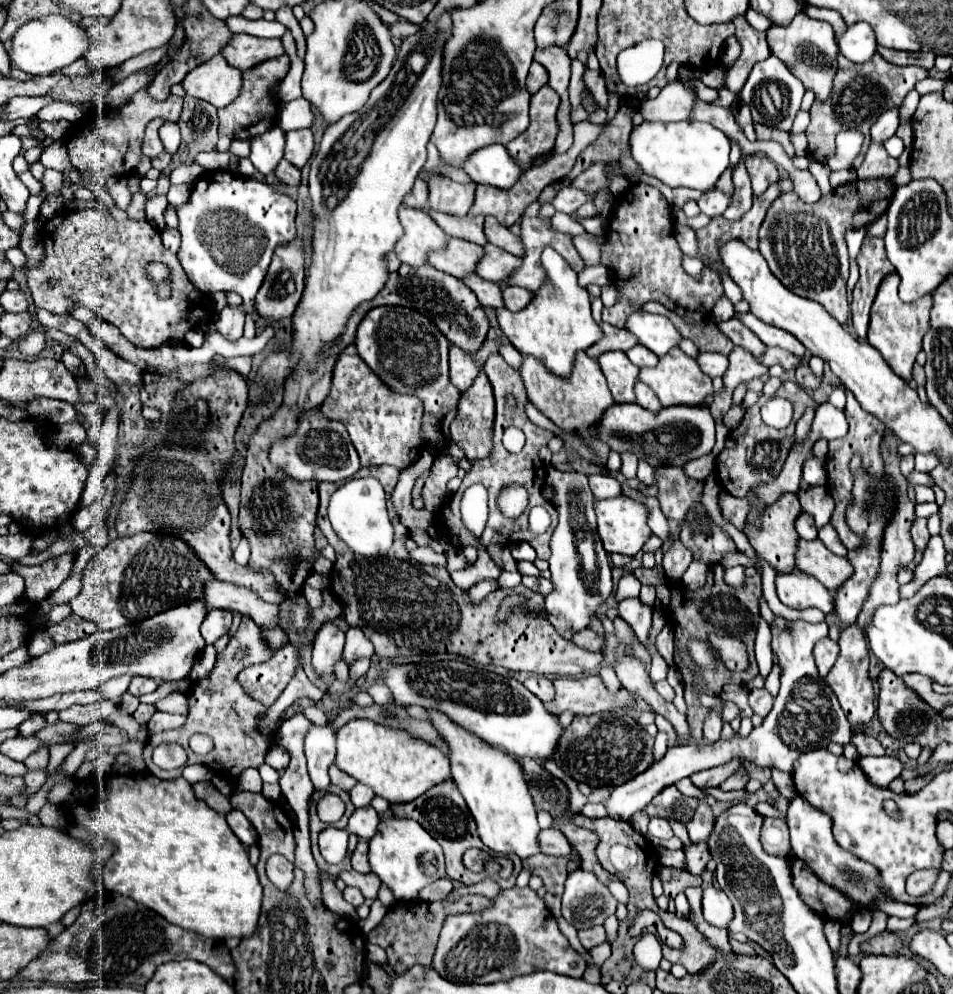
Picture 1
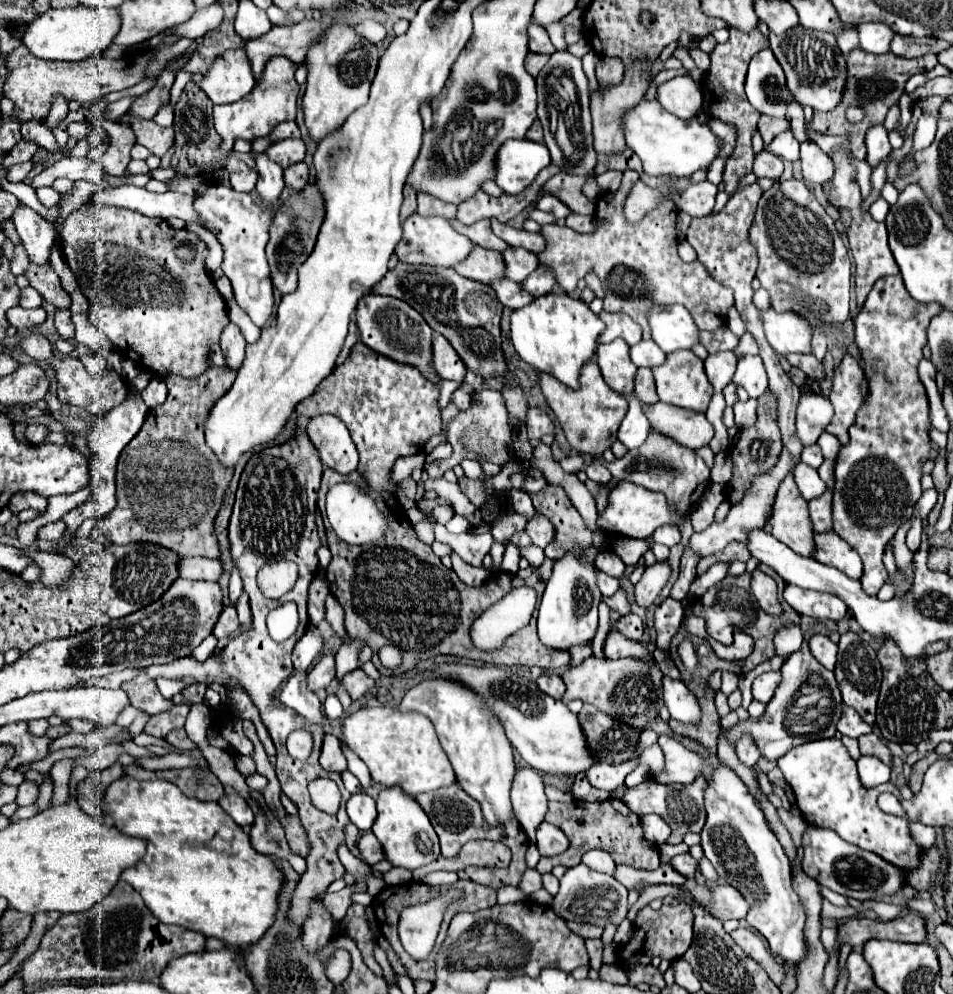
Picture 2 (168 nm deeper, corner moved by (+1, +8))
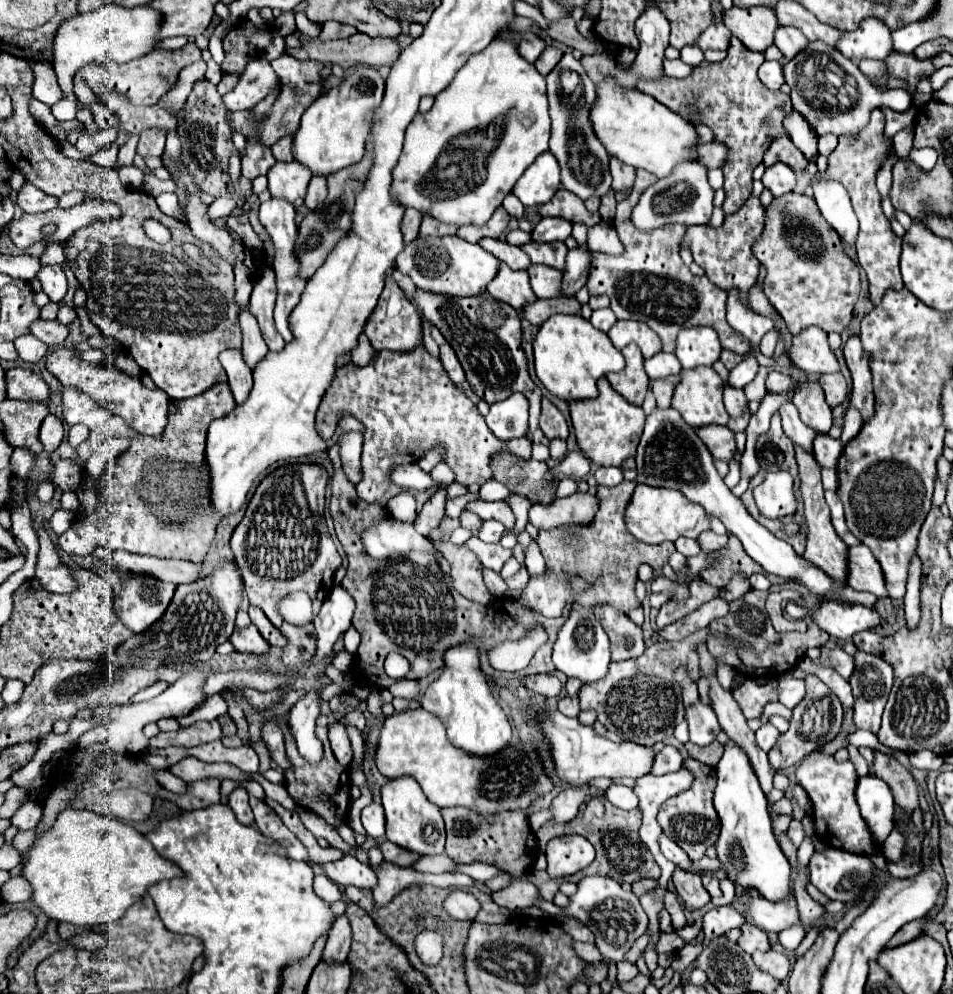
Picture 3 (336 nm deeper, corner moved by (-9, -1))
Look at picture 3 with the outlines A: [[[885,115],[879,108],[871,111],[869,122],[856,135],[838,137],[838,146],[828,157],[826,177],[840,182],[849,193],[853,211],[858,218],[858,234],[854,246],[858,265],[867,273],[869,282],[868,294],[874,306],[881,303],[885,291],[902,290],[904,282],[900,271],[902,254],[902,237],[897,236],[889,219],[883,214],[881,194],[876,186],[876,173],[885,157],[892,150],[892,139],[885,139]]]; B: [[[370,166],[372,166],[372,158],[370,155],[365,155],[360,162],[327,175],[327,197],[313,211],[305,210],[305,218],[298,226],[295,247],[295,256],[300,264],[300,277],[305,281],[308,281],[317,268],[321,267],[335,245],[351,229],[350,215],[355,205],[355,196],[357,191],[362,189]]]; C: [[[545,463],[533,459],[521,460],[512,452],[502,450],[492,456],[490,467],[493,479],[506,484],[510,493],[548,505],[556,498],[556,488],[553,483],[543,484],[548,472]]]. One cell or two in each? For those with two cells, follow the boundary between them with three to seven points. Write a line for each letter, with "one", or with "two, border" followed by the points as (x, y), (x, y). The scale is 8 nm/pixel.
A: one
B: one
C: one

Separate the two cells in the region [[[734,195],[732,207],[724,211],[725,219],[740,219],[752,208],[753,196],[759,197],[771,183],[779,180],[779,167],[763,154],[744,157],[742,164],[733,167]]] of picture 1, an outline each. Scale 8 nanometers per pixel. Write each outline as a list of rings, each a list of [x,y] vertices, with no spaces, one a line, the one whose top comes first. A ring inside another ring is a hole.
[[[763,154],[744,157],[742,165],[745,165],[751,180],[753,196],[763,195],[771,183],[779,180],[779,167]]]
[[[745,165],[733,167],[732,179],[734,183],[734,195],[731,196],[732,207],[724,211],[724,217],[725,219],[740,219],[748,209],[752,208],[753,204],[753,189]]]

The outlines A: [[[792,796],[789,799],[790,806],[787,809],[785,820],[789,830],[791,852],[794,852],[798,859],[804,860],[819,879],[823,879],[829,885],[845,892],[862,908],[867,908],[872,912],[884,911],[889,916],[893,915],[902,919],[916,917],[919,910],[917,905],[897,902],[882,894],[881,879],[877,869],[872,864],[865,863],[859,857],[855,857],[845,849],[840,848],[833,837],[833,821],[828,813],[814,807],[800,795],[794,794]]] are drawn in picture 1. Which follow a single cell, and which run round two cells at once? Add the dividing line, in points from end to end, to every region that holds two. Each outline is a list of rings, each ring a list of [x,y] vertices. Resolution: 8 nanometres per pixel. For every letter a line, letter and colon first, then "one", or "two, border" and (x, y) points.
A: one

